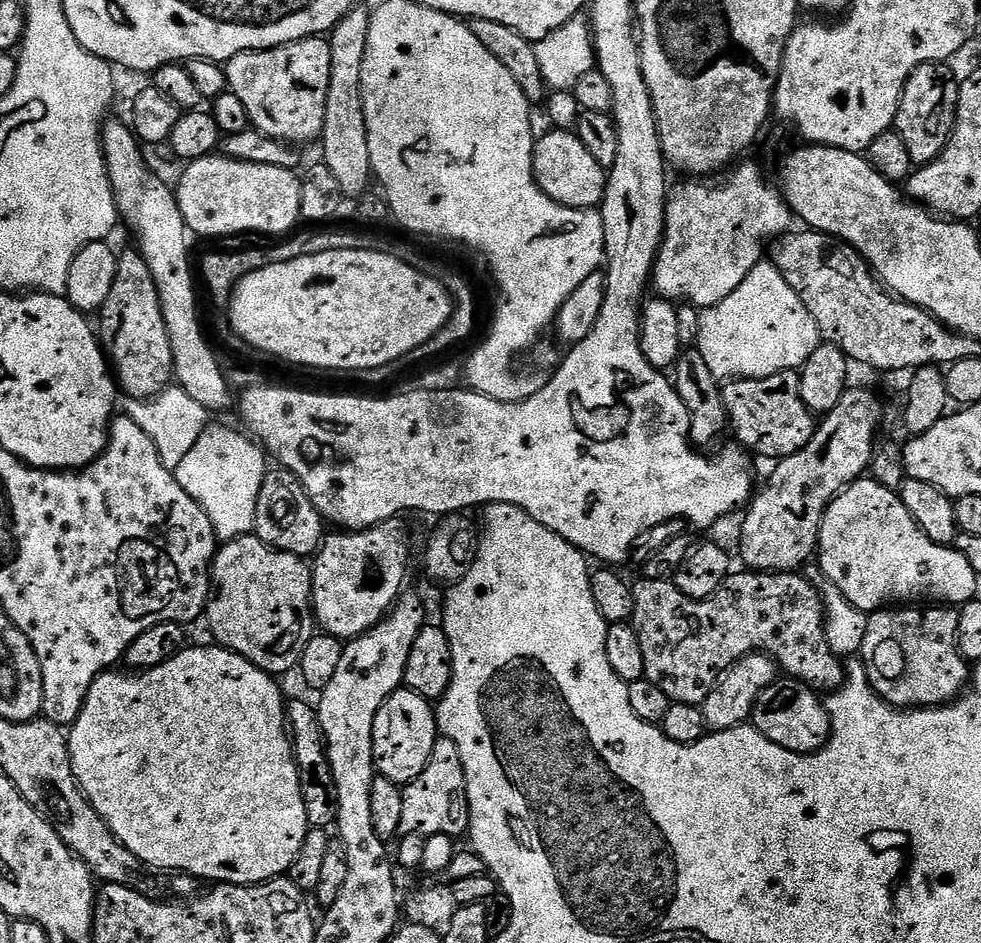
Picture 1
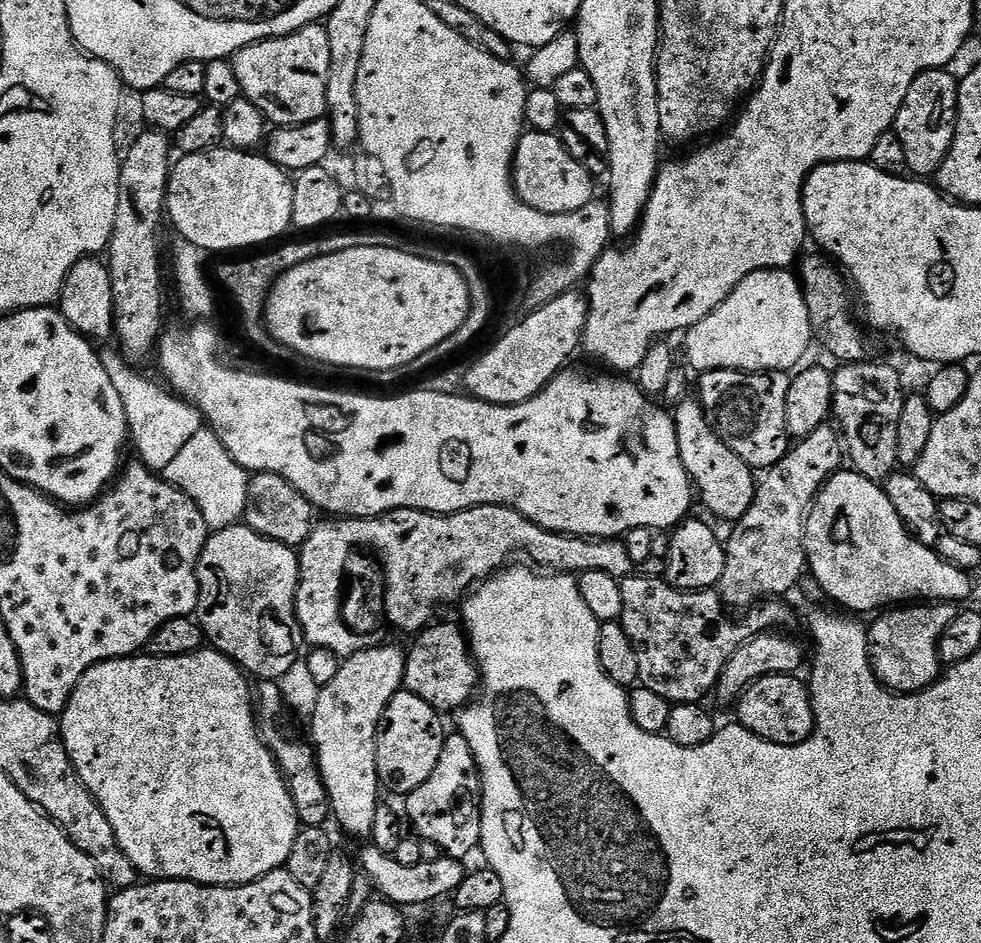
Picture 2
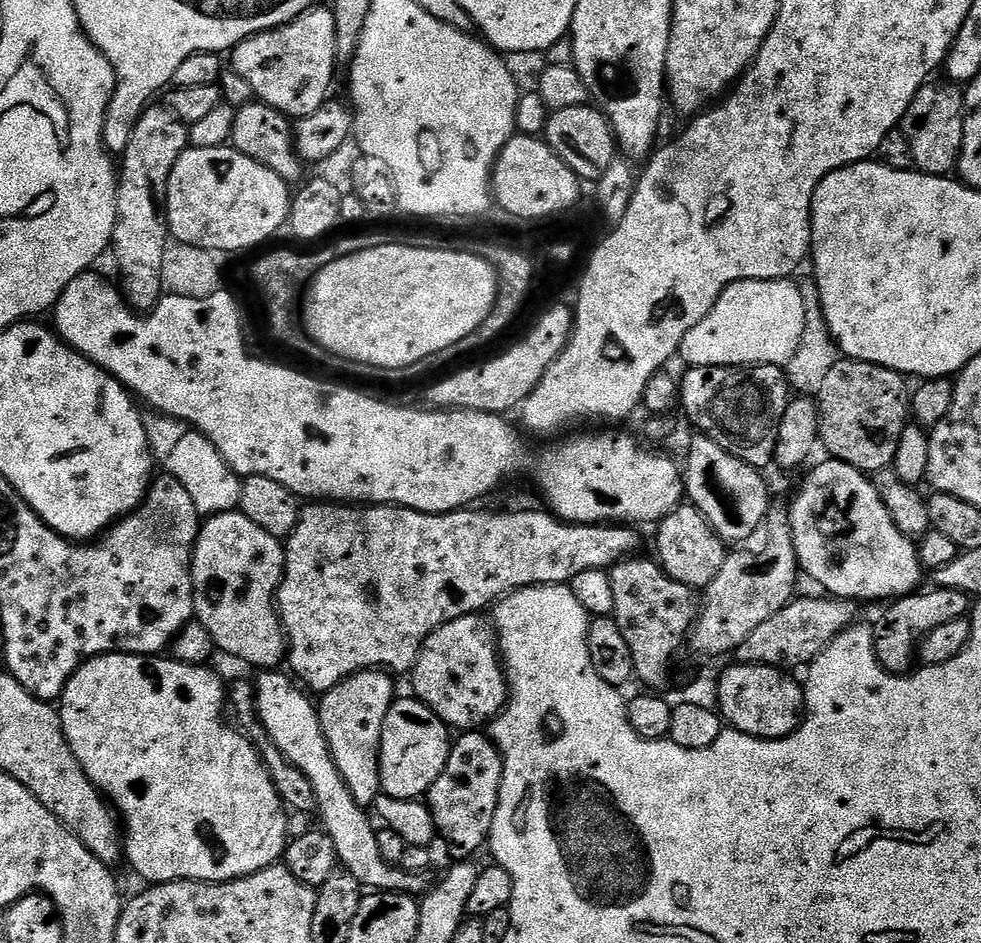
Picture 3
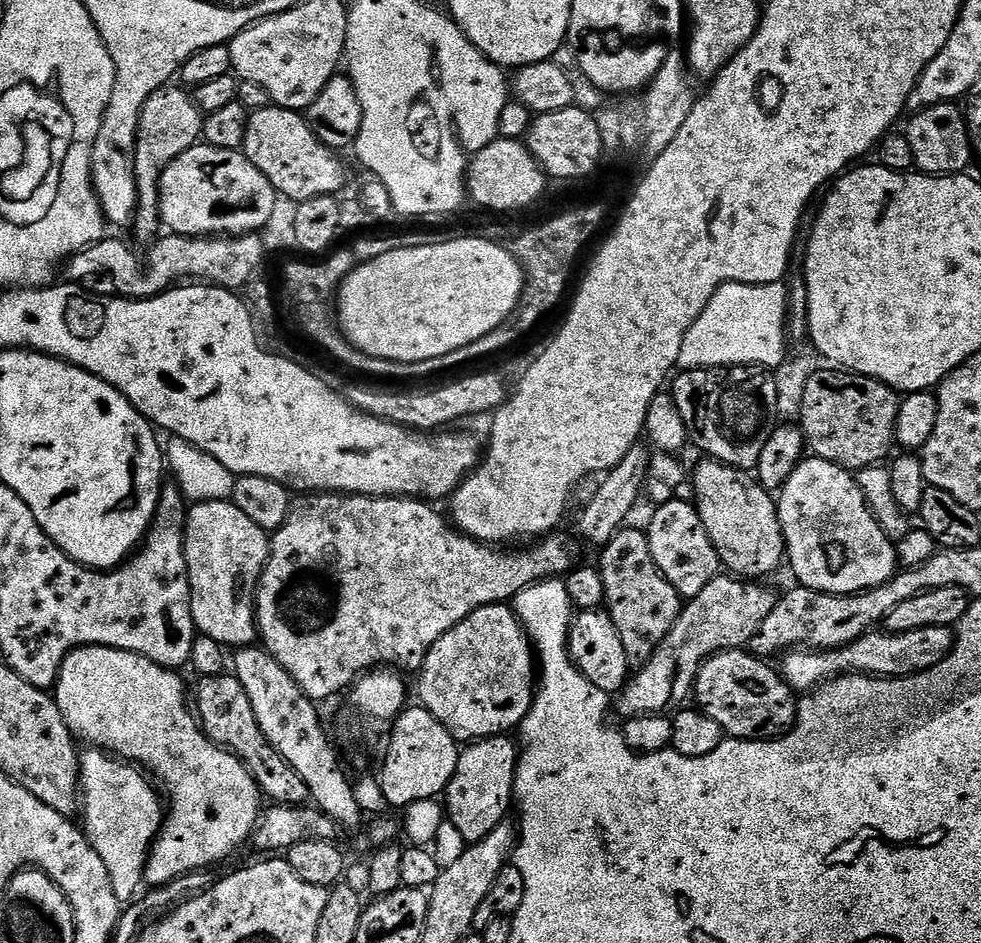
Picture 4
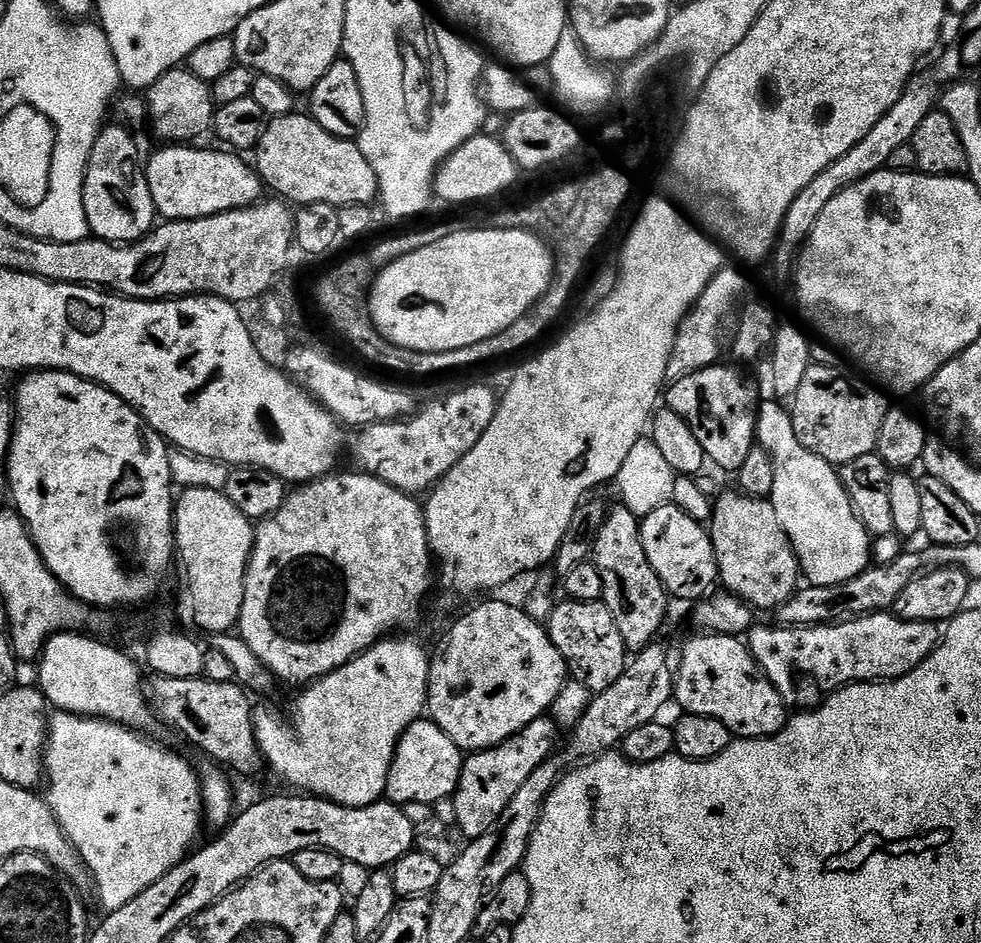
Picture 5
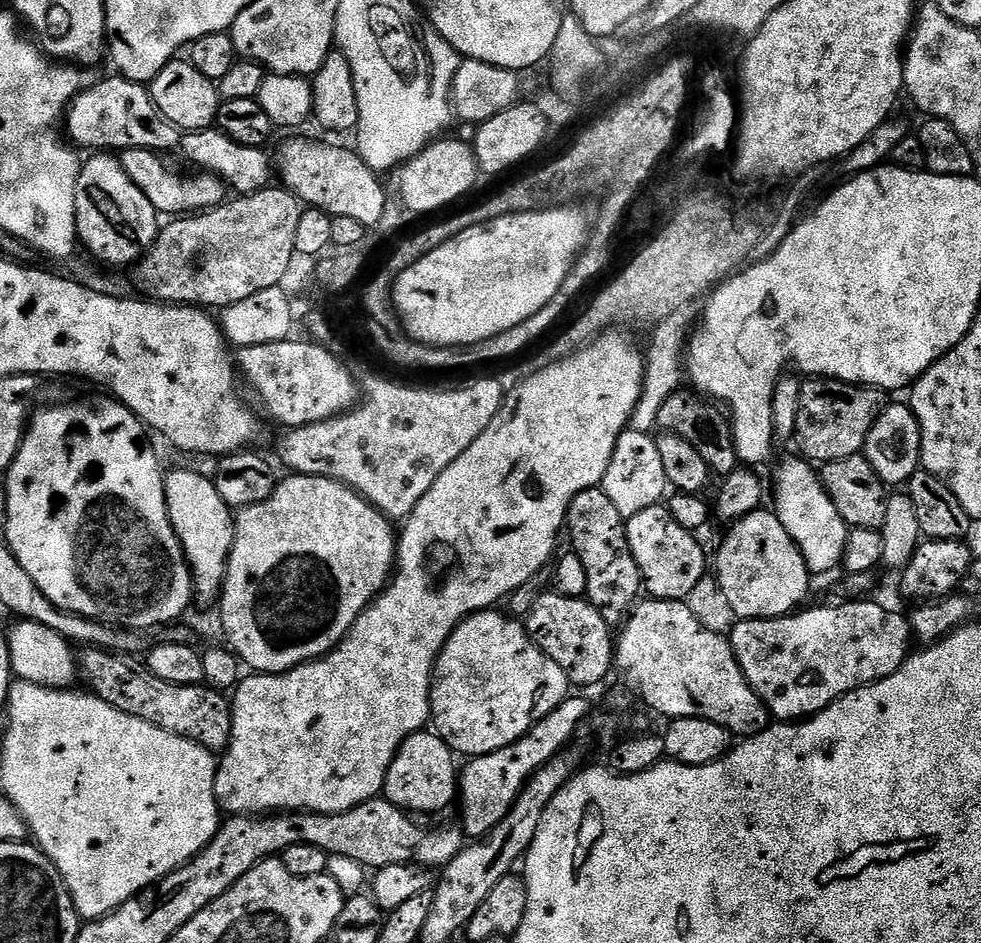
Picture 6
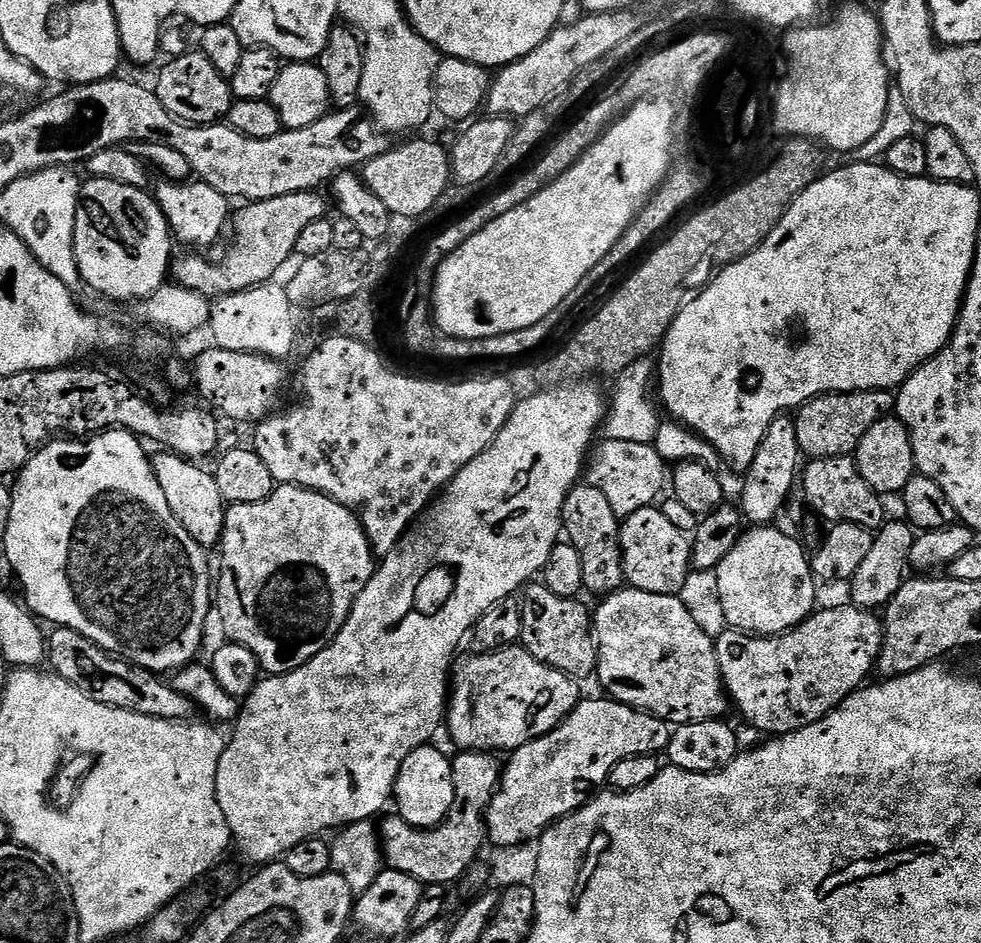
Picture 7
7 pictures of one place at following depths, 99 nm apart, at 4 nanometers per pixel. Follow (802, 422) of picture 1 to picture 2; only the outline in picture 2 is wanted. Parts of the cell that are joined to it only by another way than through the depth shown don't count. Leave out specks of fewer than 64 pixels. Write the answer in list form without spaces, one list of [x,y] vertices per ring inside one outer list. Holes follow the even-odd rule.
[[[719,368],[703,373],[699,379],[698,399],[722,442],[753,470],[767,470],[782,462],[790,450],[786,394],[790,394],[792,376],[787,371],[735,372],[732,368]]]

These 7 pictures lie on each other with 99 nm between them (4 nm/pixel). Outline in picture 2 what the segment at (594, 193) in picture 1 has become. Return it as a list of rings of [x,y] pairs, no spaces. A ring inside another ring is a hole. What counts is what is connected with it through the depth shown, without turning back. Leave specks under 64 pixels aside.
[[[525,131],[512,160],[512,184],[520,201],[534,210],[542,210],[542,214],[570,214],[582,210],[582,206],[594,199],[593,176],[582,162],[578,162],[578,158],[574,158],[574,154],[570,154],[556,132]]]

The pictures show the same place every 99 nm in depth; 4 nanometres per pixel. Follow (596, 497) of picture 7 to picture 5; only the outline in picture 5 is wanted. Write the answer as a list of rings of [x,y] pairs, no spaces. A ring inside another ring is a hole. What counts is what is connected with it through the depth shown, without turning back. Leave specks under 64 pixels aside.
[[[609,507],[592,544],[590,557],[590,562],[602,576],[602,602],[610,614],[614,614],[622,642],[632,654],[641,652],[659,637],[656,635],[668,616],[670,603],[670,597],[664,591],[658,574],[654,574],[654,566],[650,566],[650,558],[646,558],[646,550],[642,550],[640,521],[641,517],[635,516],[626,507]]]

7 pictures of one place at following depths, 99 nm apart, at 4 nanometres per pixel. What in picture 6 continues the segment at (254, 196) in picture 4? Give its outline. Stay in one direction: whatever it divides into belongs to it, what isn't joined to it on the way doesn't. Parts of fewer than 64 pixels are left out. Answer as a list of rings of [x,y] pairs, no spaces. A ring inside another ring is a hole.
[[[125,148],[119,153],[121,166],[130,174],[130,178],[150,198],[150,202],[157,210],[168,218],[180,218],[185,214],[199,214],[205,210],[220,207],[225,203],[226,185],[219,176],[211,172],[201,171],[200,176],[183,176],[172,168],[164,165],[165,157],[161,153],[153,152],[150,148]]]

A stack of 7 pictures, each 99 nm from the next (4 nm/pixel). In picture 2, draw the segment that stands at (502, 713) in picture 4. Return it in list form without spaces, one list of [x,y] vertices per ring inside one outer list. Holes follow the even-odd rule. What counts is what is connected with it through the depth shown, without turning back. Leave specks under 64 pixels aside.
[[[436,622],[423,629],[413,640],[416,641],[413,642],[412,649],[410,647],[407,649],[404,661],[403,687],[418,698],[422,698],[422,702],[426,702],[441,714],[452,711],[455,713],[463,709],[477,695],[478,685],[482,679],[476,667],[476,661],[472,659],[472,650],[463,627],[459,623],[439,624]]]

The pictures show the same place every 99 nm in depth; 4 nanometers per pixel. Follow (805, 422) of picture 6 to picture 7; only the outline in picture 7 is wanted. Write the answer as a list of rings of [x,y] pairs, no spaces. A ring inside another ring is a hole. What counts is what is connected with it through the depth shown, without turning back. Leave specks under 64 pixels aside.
[[[888,390],[830,392],[827,396],[815,396],[807,404],[801,404],[794,416],[800,451],[813,460],[852,456],[862,442],[866,430],[870,430],[874,422],[889,415],[893,408],[894,396]]]

